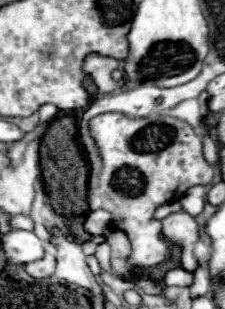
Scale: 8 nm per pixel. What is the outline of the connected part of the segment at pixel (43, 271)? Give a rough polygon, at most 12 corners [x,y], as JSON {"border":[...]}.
{"border":[[47,252],[41,260],[27,264],[33,278],[49,278],[55,272],[55,256]]}

